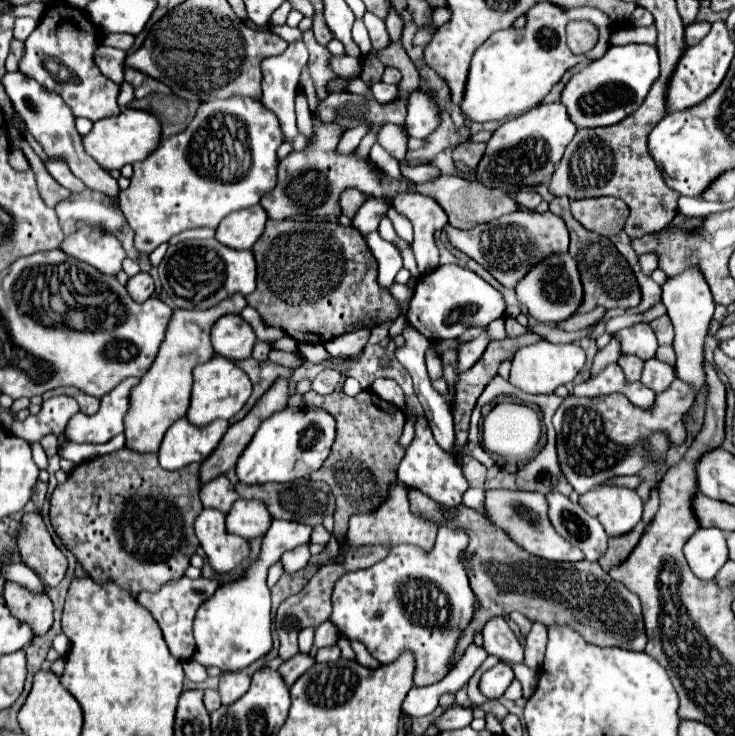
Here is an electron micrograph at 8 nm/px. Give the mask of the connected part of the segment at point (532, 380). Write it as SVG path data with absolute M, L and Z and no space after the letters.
M539 340L531 346L523 346L513 356L511 376L509 382L523 392L529 394L551 394L557 386L569 384L583 368L585 364L585 352L577 344L551 344L547 340Z

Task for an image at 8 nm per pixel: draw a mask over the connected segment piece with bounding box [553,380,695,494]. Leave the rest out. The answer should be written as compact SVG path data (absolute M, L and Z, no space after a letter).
M675 380L669 390L659 394L655 404L647 410L635 408L623 394L595 398L567 396L553 416L553 426L557 432L557 456L563 476L573 490L585 494L615 476L639 474L651 464L651 452L647 452L651 434L667 434L669 446L685 444L687 430L683 424L683 414L693 406L693 400L695 394L681 380Z

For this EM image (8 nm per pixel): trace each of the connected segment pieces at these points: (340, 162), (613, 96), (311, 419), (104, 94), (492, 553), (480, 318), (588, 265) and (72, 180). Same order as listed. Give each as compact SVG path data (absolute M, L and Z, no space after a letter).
M313 118L313 136L309 138L307 148L303 152L291 152L279 162L277 184L273 192L267 192L267 196L261 200L261 206L267 210L271 220L285 220L299 212L339 218L339 196L347 188L359 188L361 192L377 198L393 198L409 188L409 180L389 180L389 176L381 172L369 158L363 158L355 152L339 154L337 144L343 132L345 128L339 128L339 124L323 124L321 120Z
M651 44L611 46L609 52L595 62L589 62L581 72L573 74L561 94L571 120L577 128L611 126L633 114L645 100L651 84L659 76L657 48Z
M287 406L275 412L259 430L241 454L237 462L239 482L245 484L265 484L265 482L291 482L323 466L327 460L331 444L335 442L335 420L329 412L319 408L293 408Z
M57 2L43 14L37 30L27 38L25 56L19 70L29 78L35 78L43 88L57 92L67 102L75 118L83 116L97 122L121 112L117 106L119 86L107 80L93 62L93 52L97 46L97 28L85 12L71 8L65 2Z
M467 506L457 508L457 518L449 526L463 528L471 538L463 562L467 566L471 590L479 600L479 610L459 638L451 666L463 658L467 646L473 644L473 636L483 630L483 624L487 624L489 618L507 616L511 612L521 612L523 616L529 616L531 622L541 622L545 626L575 628L575 632L595 646L615 646L633 652L645 650L647 636L639 598L613 580L599 564L589 560L549 562L537 558L523 548L517 548L505 532L491 528L483 514Z
M445 264L419 278L415 296L409 306L407 322L417 328L427 340L439 342L455 340L457 336L461 336L467 330L467 324L463 320L477 320L477 326L485 328L503 314L505 300L491 284L487 284L483 278L467 268L461 268L457 264Z
M555 196L549 202L549 210L559 214L571 234L571 246L569 252L571 256L577 260L579 272L581 272L581 280L583 280L583 288L585 288L585 298L583 304L579 308L579 312L591 312L595 306L603 306L605 310L611 308L635 308L641 302L641 290L639 284L635 280L635 274L631 270L631 266L627 264L627 260L617 252L617 248L613 246L613 242L601 234L595 234L587 228L583 228L569 210L569 200L565 196Z
M47 160L45 162L45 168L47 168L47 172L61 184L61 186L65 186L67 190L71 190L71 192L83 192L83 182L67 168L67 164L65 162L61 162L61 160Z

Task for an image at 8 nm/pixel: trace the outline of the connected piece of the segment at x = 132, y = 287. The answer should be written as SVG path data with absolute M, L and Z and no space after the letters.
M139 272L137 276L129 278L127 290L129 290L129 294L135 302L145 302L155 292L155 284L153 284L153 278L147 272Z

